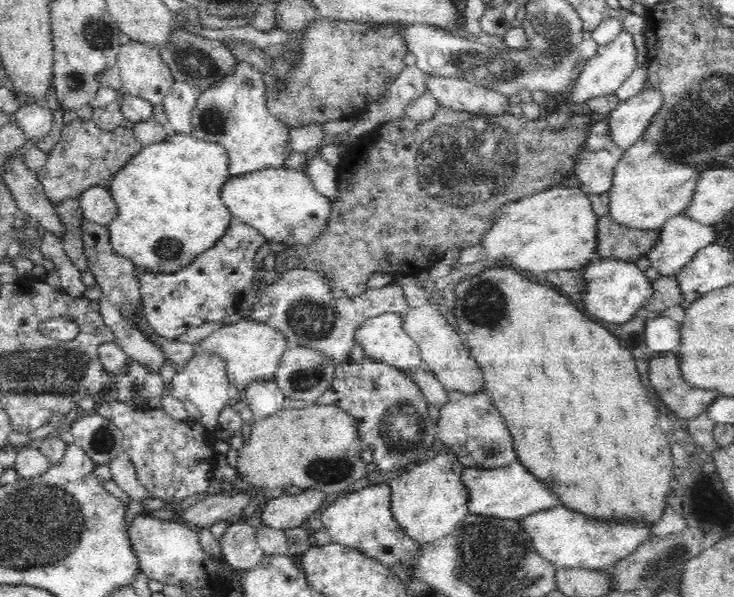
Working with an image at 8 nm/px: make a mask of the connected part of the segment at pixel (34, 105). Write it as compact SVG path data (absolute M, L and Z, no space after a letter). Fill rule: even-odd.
M44 101L27 102L14 116L29 135L28 140L42 140L50 132L54 122L54 110Z

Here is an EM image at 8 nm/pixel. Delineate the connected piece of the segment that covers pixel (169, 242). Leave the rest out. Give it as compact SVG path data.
M176 133L166 141L166 143L146 145L144 151L139 156L136 156L136 159L128 168L116 176L112 188L109 189L111 195L114 195L114 199L116 199L120 205L121 214L120 219L109 230L112 236L112 245L114 245L116 251L124 255L128 260L131 260L138 271L178 272L180 269L190 266L190 264L192 264L198 256L203 255L204 252L211 251L220 240L224 239L224 236L228 235L228 232L231 232L233 225L237 222L232 211L230 211L230 207L228 207L228 203L224 201L223 197L224 187L232 178L231 159L228 150L220 144L207 142L207 140L196 137L182 136Z

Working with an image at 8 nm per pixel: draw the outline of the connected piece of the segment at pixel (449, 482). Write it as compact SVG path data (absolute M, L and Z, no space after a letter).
M437 443L436 455L413 469L404 471L390 482L392 511L396 519L416 540L437 541L452 534L463 524L470 512L470 487L464 481L466 467L460 462L452 445Z

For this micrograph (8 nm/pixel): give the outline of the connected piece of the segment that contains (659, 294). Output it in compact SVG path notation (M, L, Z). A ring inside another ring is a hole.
M651 265L646 271L646 276L650 280L654 280L656 296L648 302L648 306L644 306L645 310L660 312L667 311L666 308L687 305L685 302L686 293L682 290L682 285L676 275L662 275L658 269Z

